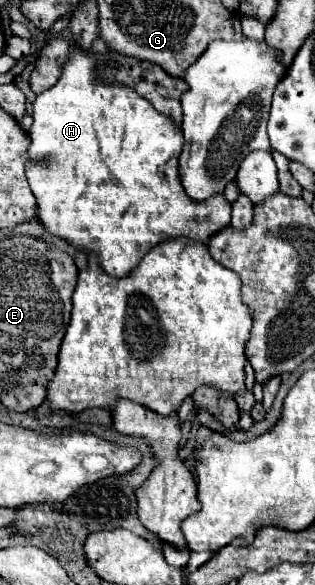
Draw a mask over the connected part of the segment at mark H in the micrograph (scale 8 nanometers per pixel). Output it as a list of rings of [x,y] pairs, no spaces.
[[[70,46],[70,52],[68,52],[68,60],[64,62],[62,66],[62,74],[58,78],[58,82],[44,90],[42,94],[36,96],[36,100],[32,102],[32,128],[30,128],[30,148],[28,148],[28,164],[26,164],[26,178],[30,182],[30,188],[32,188],[32,194],[36,196],[36,200],[40,202],[40,210],[38,210],[38,218],[40,222],[48,228],[48,232],[52,236],[62,236],[66,238],[68,242],[72,242],[74,246],[80,246],[84,248],[86,252],[96,252],[98,258],[100,258],[100,264],[104,268],[104,272],[108,272],[110,276],[116,276],[116,278],[122,278],[122,276],[128,276],[130,270],[142,260],[142,256],[152,248],[156,246],[158,242],[164,242],[168,240],[170,236],[172,238],[178,238],[178,236],[186,236],[186,238],[192,238],[192,240],[200,240],[200,242],[206,242],[212,234],[216,234],[218,230],[226,228],[230,224],[230,210],[232,210],[232,204],[226,200],[224,194],[216,194],[214,198],[206,198],[206,202],[194,202],[186,190],[182,188],[180,184],[180,174],[178,174],[178,158],[180,158],[180,150],[184,146],[184,134],[180,130],[180,126],[176,122],[172,122],[170,116],[164,116],[160,114],[158,110],[154,110],[154,106],[138,96],[138,92],[126,84],[116,84],[116,82],[104,82],[100,80],[100,74],[98,74],[98,56],[92,52],[92,50],[82,50],[78,46]]]

